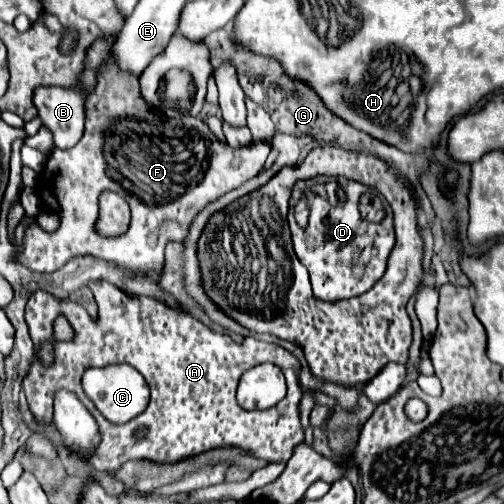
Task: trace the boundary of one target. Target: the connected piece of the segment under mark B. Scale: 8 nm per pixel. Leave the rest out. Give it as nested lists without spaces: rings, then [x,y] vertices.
[[[38,88],[34,104],[42,126],[52,132],[54,146],[72,148],[84,132],[84,94],[64,88]]]

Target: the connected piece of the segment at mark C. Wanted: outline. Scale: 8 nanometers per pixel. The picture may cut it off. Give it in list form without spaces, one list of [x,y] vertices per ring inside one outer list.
[[[114,364],[106,368],[88,368],[82,376],[82,388],[84,394],[94,402],[94,406],[100,410],[100,414],[112,422],[112,424],[126,424],[134,416],[142,414],[146,410],[146,404],[150,400],[150,390],[146,380],[142,380],[142,374],[130,368],[128,364]]]

